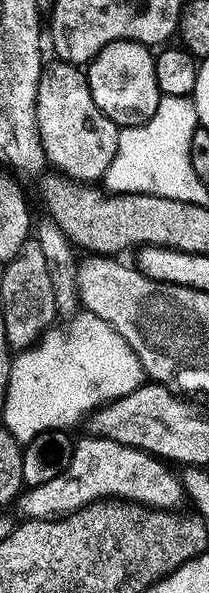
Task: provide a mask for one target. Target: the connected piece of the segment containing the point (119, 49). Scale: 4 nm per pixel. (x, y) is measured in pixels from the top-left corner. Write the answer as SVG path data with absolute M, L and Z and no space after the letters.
M132 39L113 41L95 54L86 72L97 109L118 123L120 128L140 126L153 117L161 96L155 72L155 55L148 44L134 43Z

